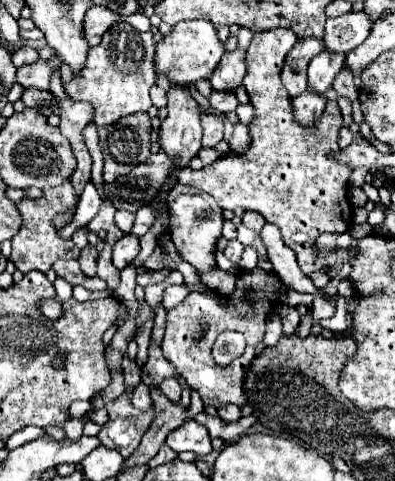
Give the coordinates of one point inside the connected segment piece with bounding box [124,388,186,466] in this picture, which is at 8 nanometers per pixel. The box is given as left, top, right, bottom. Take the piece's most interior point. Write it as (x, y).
(169, 415)

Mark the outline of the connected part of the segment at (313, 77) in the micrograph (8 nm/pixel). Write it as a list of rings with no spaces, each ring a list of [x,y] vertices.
[[[320,52],[318,56],[314,56],[308,66],[308,90],[316,94],[324,94],[332,86],[342,66],[344,66],[342,54]]]

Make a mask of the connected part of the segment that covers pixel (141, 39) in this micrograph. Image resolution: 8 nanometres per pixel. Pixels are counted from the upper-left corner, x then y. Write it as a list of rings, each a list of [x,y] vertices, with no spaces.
[[[110,28],[102,42],[90,48],[86,64],[76,80],[64,84],[64,90],[72,96],[72,100],[84,100],[94,106],[94,124],[96,128],[104,128],[120,120],[122,116],[130,116],[134,112],[146,112],[150,102],[150,86],[156,82],[154,70],[154,42],[152,32],[138,32],[132,28]]]

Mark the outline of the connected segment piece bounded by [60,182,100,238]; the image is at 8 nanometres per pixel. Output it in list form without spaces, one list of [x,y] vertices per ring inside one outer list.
[[[88,182],[88,184],[84,186],[84,192],[80,194],[80,204],[78,204],[78,208],[76,208],[74,220],[72,220],[68,226],[62,228],[60,236],[62,236],[62,238],[70,238],[78,228],[86,226],[86,224],[98,214],[98,206],[100,206],[100,196],[98,196],[96,188]]]

